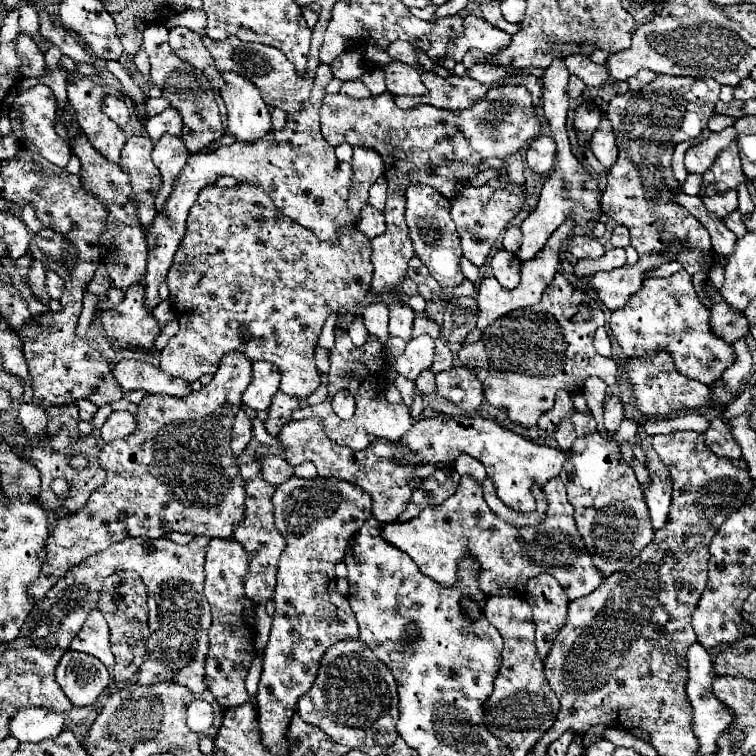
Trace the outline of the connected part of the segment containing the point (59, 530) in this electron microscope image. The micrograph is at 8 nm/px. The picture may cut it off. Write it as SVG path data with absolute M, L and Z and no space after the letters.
M228 353L220 363L220 369L212 377L210 385L186 395L184 399L172 395L146 395L140 401L136 413L138 429L124 439L104 443L100 449L100 465L108 479L90 495L84 509L74 515L60 517L52 535L46 541L46 563L40 577L32 583L30 595L38 601L70 567L78 565L88 555L108 549L112 543L128 537L162 537L168 531L194 533L208 537L232 537L236 523L244 519L244 479L240 479L240 467L230 453L230 431L236 411L242 407L242 393L252 379L252 363L242 353Z

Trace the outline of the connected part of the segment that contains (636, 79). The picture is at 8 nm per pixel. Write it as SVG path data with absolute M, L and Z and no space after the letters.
M640 71L640 73L636 73L632 79L628 79L628 85L630 85L630 89L632 91L638 91L638 89L642 89L644 85L648 85L650 81L654 81L654 77L656 77L656 73L652 73L652 71Z

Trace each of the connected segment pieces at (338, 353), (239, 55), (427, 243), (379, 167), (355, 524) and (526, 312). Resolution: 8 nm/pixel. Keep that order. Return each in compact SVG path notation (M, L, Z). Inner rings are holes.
M336 327L336 345L330 349L330 373L328 373L328 399L320 405L312 407L302 407L292 413L291 419L302 421L302 419L318 419L324 425L324 433L328 439L332 439L338 445L346 445L352 451L366 449L374 439L384 439L384 441L396 441L400 439L406 431L410 431L410 409L404 403L390 403L386 399L386 383L388 383L388 357L382 349L382 343L378 337L368 335L366 343L362 347L354 347L346 329ZM338 391L350 391L354 401L356 401L356 415L348 421L342 421L334 411L332 411L332 397Z
M202 37L202 43L210 51L216 69L236 71L236 73L244 75L246 79L250 79L260 89L260 95L268 105L294 113L302 107L302 101L306 101L310 97L312 83L300 79L296 69L292 67L292 63L276 47L268 47L268 45L260 45L260 43L244 43L236 37L228 37L224 41L214 41L208 37Z
M410 183L406 189L406 223L412 245L416 245L416 257L426 265L430 275L442 287L452 289L458 283L462 283L464 281L464 275L460 271L462 251L460 251L458 231L450 217L450 201L430 185Z
M356 147L354 157L350 161L354 177L352 187L348 195L348 211L354 215L354 223L360 221L360 211L368 203L368 189L380 175L384 175L384 163L380 161L380 155L372 149Z
M290 477L274 491L272 505L274 505L274 523L276 523L276 529L286 539L286 549L282 551L280 565L278 565L278 585L274 591L276 615L274 615L270 639L264 651L262 677L256 693L256 701L258 701L256 707L258 707L258 727L260 727L264 747L272 749L274 755L286 755L290 751L290 745L286 743L290 719L296 711L298 699L310 691L316 679L322 655L328 651L328 647L332 647L338 641L358 639L358 623L352 615L348 599L340 595L336 589L334 567L344 559L350 537L372 515L372 497L366 491L362 491L362 487L344 483L342 479Z
M556 273L538 305L522 307L522 309L516 309L516 311L496 319L496 323L492 323L492 327L482 331L480 341L462 345L462 349L458 351L458 359L462 361L464 367L468 367L470 371L476 371L490 405L506 409L508 417L512 421L516 421L524 427L532 427L538 423L542 413L546 413L548 409L554 407L556 391L564 389L568 393L578 393L584 387L584 381L592 375L602 377L602 381L608 385L616 383L618 365L612 359L598 355L592 345L592 335L598 327L604 325L604 321L606 319L604 319L604 313L602 313L598 301L594 301L586 291L578 289L568 277L564 277L562 273ZM580 305L588 305L592 309L590 319L582 317Z

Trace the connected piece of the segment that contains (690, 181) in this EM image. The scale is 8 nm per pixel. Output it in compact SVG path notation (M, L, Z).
M688 175L686 183L682 185L682 191L686 195L700 195L702 189L702 175Z

